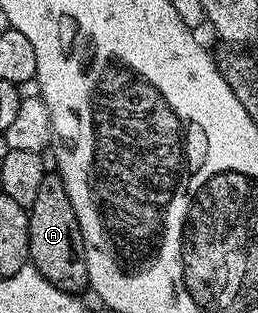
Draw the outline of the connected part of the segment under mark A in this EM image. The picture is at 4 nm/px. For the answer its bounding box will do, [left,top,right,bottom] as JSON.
[29,173,88,294]

